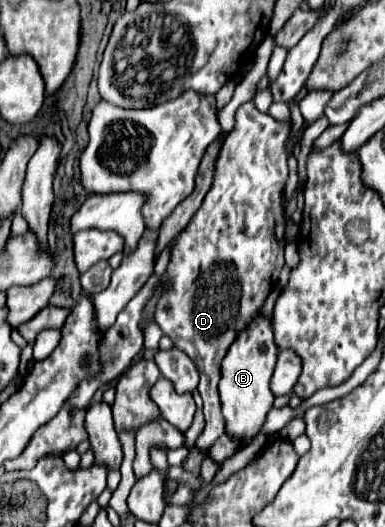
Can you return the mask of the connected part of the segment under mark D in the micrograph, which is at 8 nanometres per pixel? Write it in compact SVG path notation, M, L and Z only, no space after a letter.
M245 102L237 108L235 114L235 128L221 144L217 162L215 162L215 176L211 190L207 192L201 208L191 218L191 222L181 230L181 234L173 240L169 266L163 274L165 290L155 306L155 322L163 330L165 336L171 338L175 348L183 350L197 366L199 372L199 392L203 398L203 412L205 412L205 430L197 440L197 448L211 448L213 442L225 434L225 420L221 416L221 402L219 402L219 364L233 344L233 338L249 324L253 314L257 314L273 290L279 272L285 264L283 260L283 232L285 232L285 218L281 208L283 186L287 182L287 152L285 152L285 138L289 136L291 124L281 124L273 120L269 114L261 114L253 102Z

